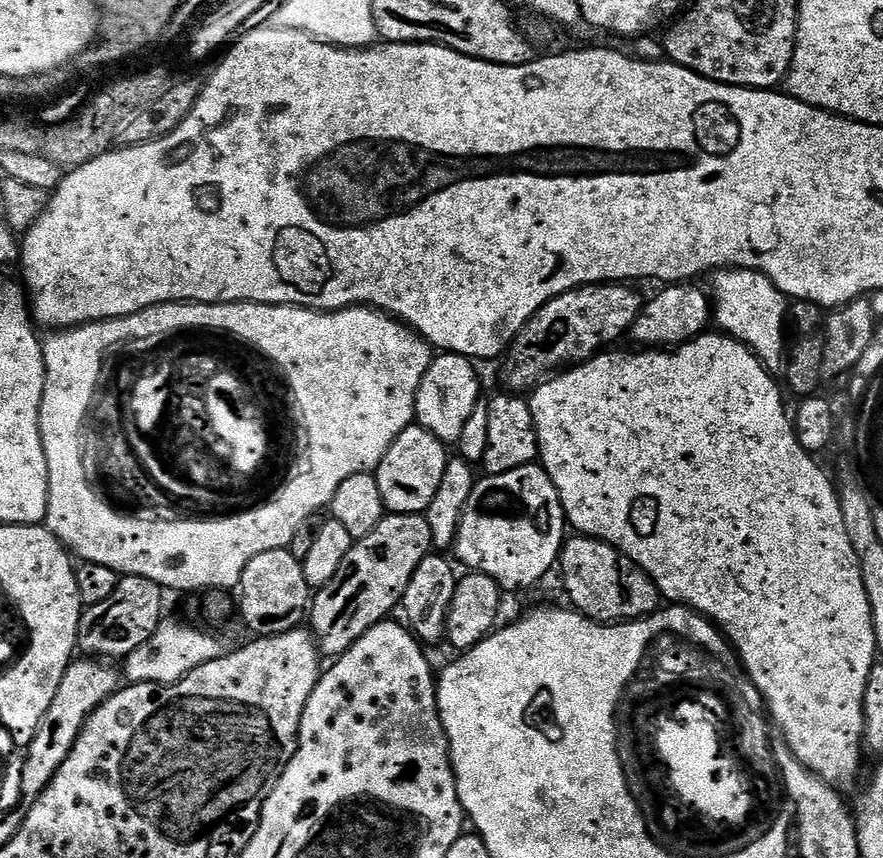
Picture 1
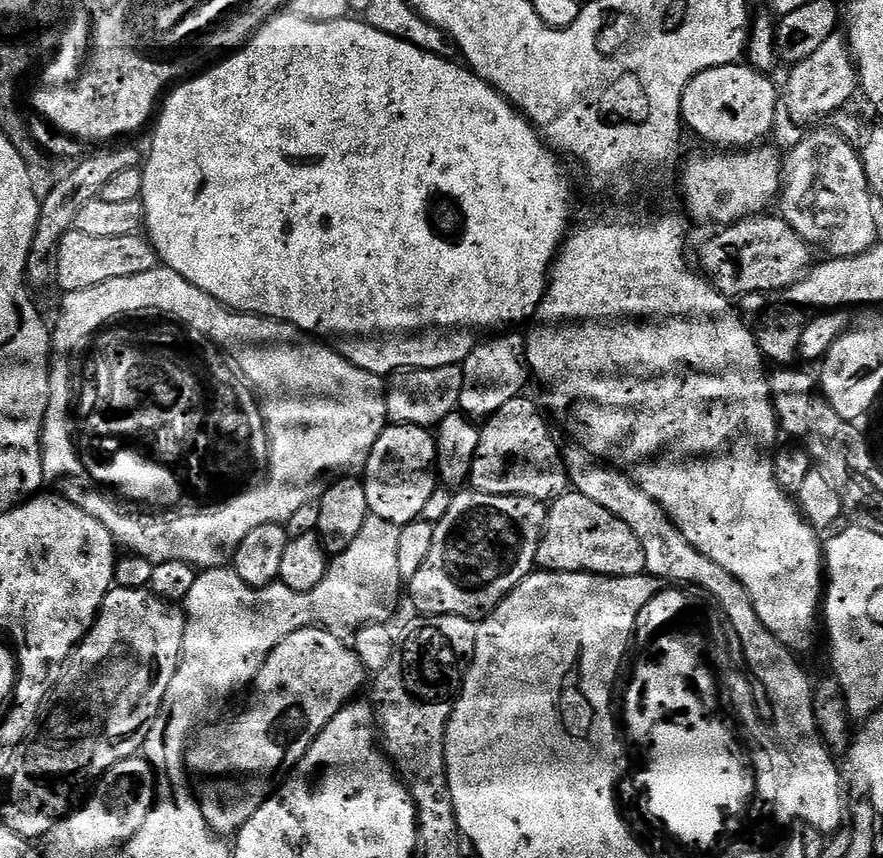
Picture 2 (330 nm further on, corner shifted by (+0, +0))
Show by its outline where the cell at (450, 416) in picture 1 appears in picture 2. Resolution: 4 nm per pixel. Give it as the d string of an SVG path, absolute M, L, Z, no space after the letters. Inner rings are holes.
M459 364L438 366L437 368L405 368L402 372L394 372L386 380L386 410L389 421L393 424L409 424L419 428L435 429L450 413L457 411L462 398L463 367Z

